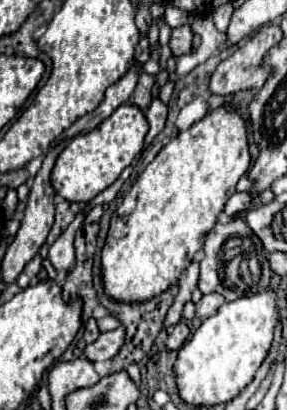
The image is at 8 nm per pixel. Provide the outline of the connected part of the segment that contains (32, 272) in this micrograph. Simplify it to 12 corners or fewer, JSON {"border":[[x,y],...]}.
{"border":[[36,257],[22,269],[18,283],[22,289],[34,283],[42,269],[42,257]]}

